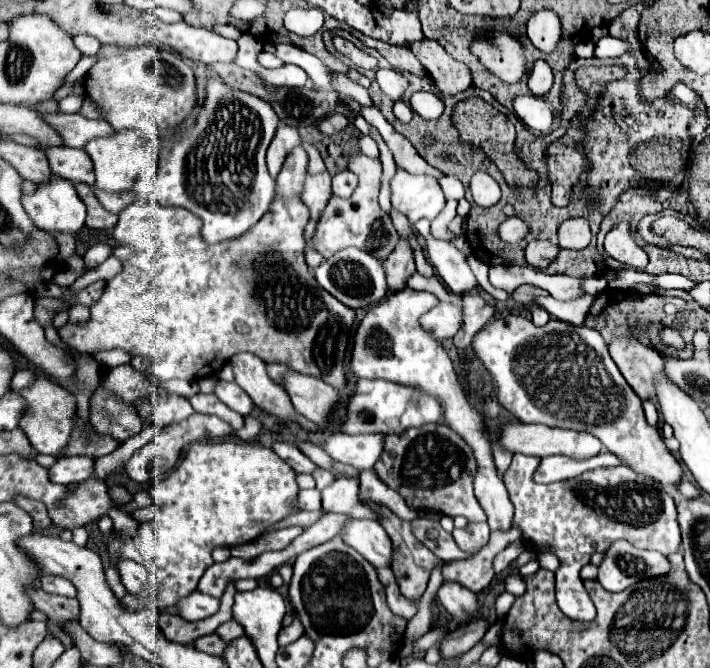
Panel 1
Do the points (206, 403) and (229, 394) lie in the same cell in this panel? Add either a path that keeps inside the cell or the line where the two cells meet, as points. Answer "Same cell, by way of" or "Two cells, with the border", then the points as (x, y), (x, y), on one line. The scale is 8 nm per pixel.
Two cells, with the border (213, 393), (222, 402), (224, 402), (224, 404), (226, 404), (228, 408), (235, 410), (236, 412), (238, 412), (238, 414), (241, 414), (244, 417)

